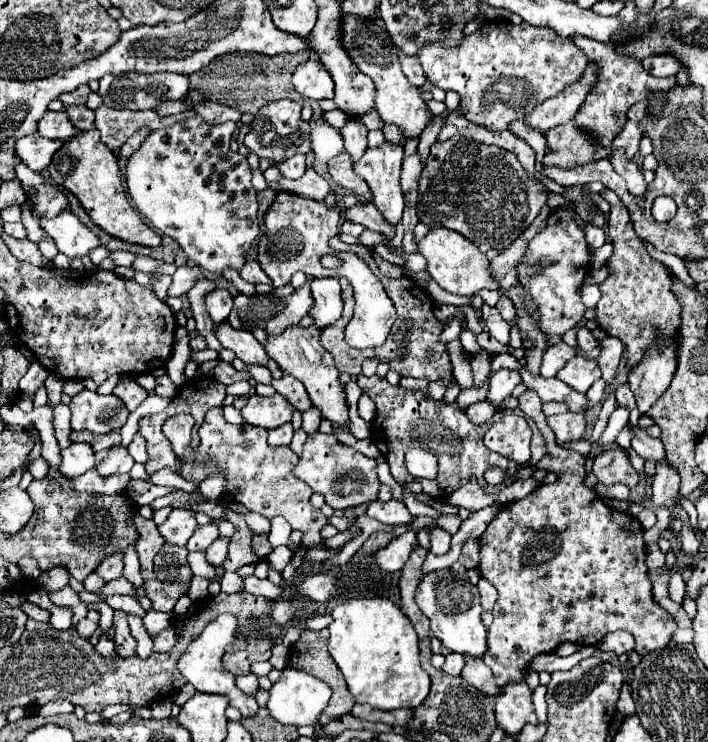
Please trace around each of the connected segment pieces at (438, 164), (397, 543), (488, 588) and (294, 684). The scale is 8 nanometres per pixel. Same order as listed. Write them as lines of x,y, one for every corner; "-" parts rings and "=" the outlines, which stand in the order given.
447,140
447,142
435,142
431,146
431,154
427,158
427,164
419,176
419,200
417,200
417,216
419,222
427,224
429,228
449,228
459,234
463,234
467,240
471,240
481,252
487,250
503,250
517,240
517,236
529,228
529,224
535,220
543,204
547,202
547,190
543,184
539,184
533,176
525,172
525,168
519,164
513,152
477,144
471,140
=
407,532
397,540
391,540
391,544
387,544
385,548
379,548
373,554
373,560
385,572
399,572
407,562
415,542
417,542
417,536
413,532
=
481,578
479,584
477,584
477,588
479,588
479,594
481,594
481,606
483,606
483,610
491,610
493,604
495,604
495,600
497,600
495,586
489,580
=
287,666
287,668
283,668
281,678
271,686
269,712
281,724
293,724
293,726
309,724
309,726
313,726
319,720
319,714
327,708
329,698
331,698
331,686
327,682
323,682
303,670

